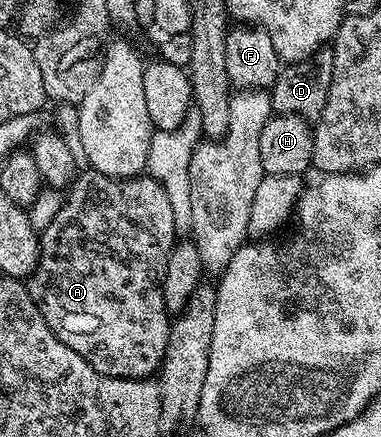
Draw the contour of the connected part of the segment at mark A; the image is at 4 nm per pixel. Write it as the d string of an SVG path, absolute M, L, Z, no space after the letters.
M81 171L67 189L54 222L50 222L50 226L43 228L39 237L40 261L36 264L36 269L32 271L31 276L27 277L26 283L29 294L34 298L42 318L46 318L50 330L59 340L66 342L66 346L70 346L70 350L74 350L74 354L82 354L82 358L86 358L86 362L90 362L90 366L94 366L94 370L98 370L102 374L120 376L123 380L139 380L151 377L159 369L161 362L164 361L170 327L170 313L166 302L162 302L160 278L166 270L166 258L170 254L170 250L178 243L174 214L170 211L170 202L166 198L166 190L162 190L159 182L147 174L119 180L118 178L110 178L101 172Z

